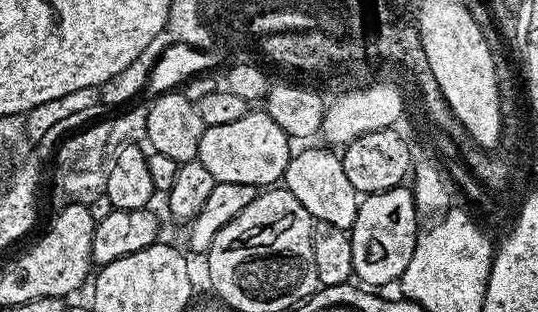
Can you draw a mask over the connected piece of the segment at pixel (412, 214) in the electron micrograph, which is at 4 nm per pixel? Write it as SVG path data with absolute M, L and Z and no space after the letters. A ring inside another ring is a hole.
M402 186L386 192L370 192L360 201L358 216L349 232L353 275L362 285L389 284L400 281L407 262L417 245L419 213L412 191Z

